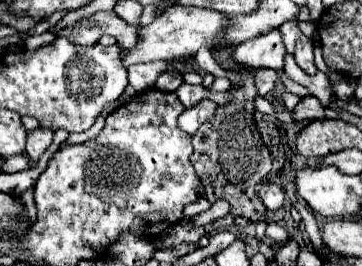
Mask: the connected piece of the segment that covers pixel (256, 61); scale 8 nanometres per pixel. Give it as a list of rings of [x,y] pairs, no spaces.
[[[278,29],[256,37],[254,41],[244,41],[234,47],[234,61],[250,67],[250,69],[282,69],[284,67],[284,43]]]

